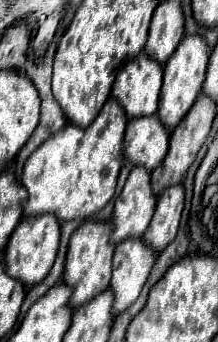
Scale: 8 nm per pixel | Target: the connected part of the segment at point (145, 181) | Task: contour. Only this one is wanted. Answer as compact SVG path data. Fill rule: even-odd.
M135 166L123 186L123 192L115 200L113 210L113 236L111 242L127 238L141 238L147 230L157 196L151 190L151 174L143 166Z

